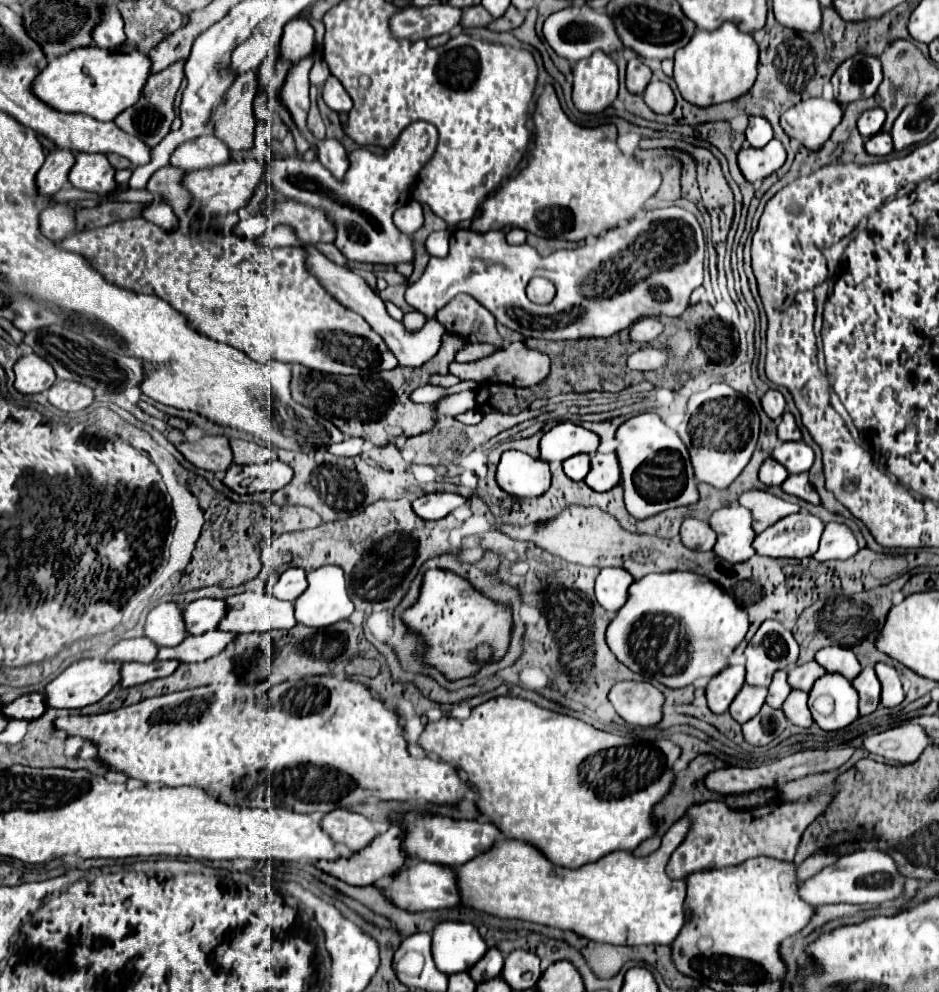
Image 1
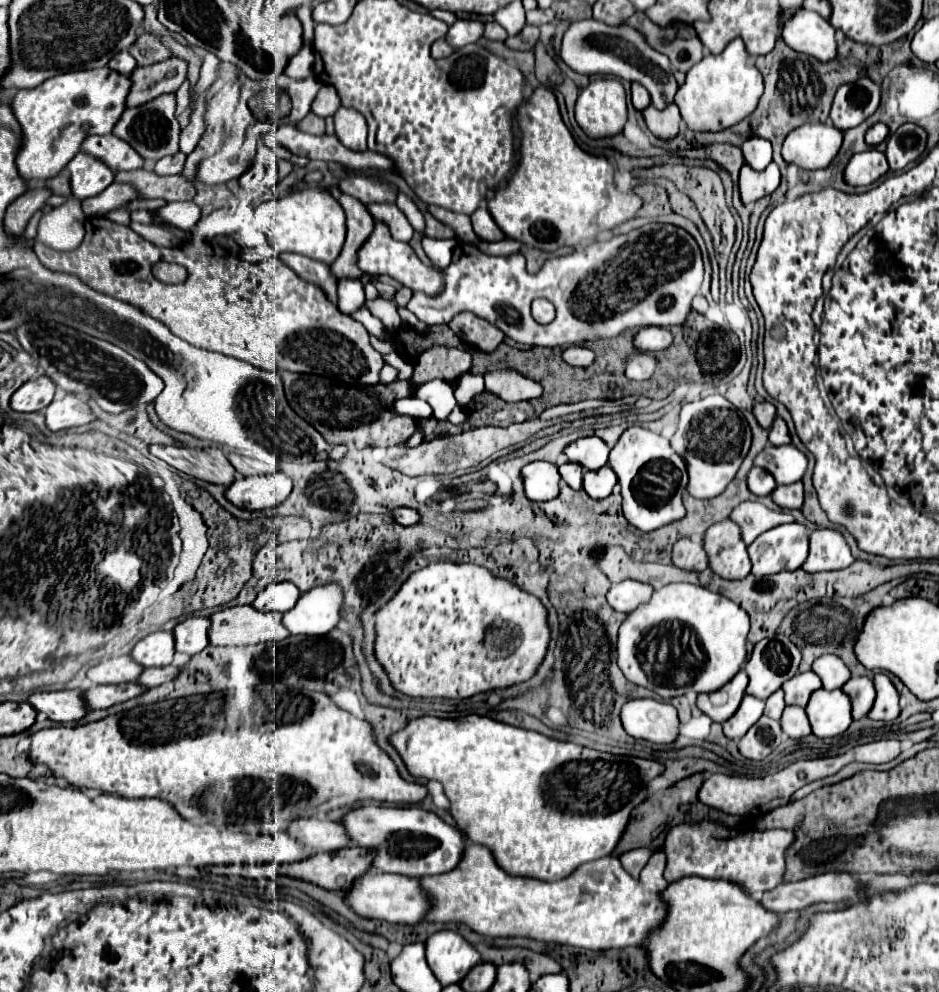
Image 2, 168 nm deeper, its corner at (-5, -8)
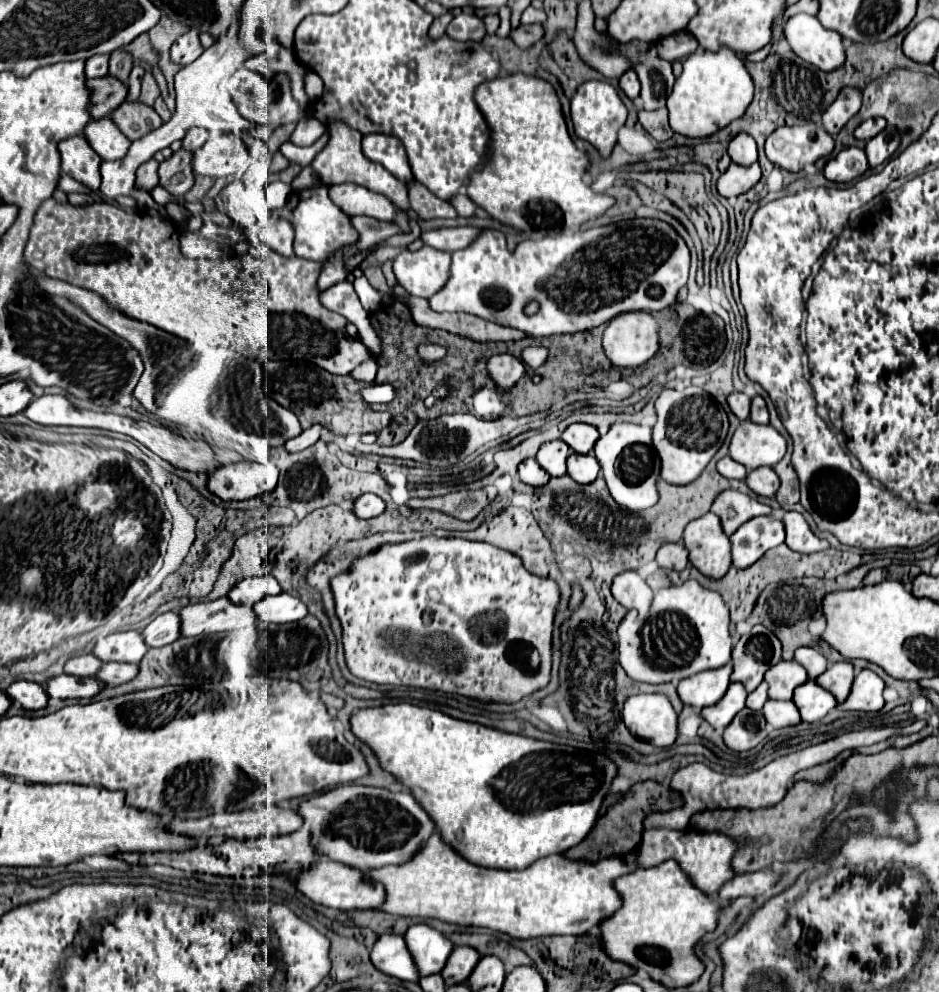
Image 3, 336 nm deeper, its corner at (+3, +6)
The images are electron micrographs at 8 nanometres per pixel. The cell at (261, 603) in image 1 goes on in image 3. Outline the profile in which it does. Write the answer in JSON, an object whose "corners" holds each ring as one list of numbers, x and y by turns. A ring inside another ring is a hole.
{"corners":[[226,596,218,600,188,604,180,610,180,614,182,614,182,636,230,632,258,622,254,608,232,604]]}

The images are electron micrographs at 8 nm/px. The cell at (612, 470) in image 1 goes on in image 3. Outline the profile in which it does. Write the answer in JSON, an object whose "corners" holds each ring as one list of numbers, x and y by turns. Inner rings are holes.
{"corners":[[572,452,568,458,568,474,578,482,578,484,590,484,596,480,600,472,600,464,596,460,596,456,582,456]]}

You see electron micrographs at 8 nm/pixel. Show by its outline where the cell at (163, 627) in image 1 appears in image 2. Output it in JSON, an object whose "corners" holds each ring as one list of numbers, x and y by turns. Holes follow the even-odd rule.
{"corners":[[154,632,142,638,130,652,132,660,142,664,142,668,150,666,168,666,174,656,174,636,172,632]]}

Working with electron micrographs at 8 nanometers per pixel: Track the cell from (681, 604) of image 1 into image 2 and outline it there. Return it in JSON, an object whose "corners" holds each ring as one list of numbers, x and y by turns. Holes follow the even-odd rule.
{"corners":[[636,580,614,584,608,592,608,604,628,614,618,632,618,666,624,676,662,698,682,696,688,688,714,692,734,678,746,658,748,614,726,596,694,584,668,584,652,592,650,584]]}

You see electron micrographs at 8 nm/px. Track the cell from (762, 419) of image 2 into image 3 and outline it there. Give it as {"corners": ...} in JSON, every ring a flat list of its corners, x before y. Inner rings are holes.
{"corners":[[732,392,732,394,728,396,728,404,730,404,732,412,734,412,740,420,746,420,746,418,750,416,750,402,752,402,752,398,746,396,746,394,742,394,742,392]]}

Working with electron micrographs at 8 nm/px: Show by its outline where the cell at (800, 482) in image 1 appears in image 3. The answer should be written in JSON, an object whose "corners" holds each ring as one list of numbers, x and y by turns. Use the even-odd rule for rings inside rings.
{"corners":[[756,468,748,474,746,478,748,486,758,494,758,496,776,496,780,488,780,478,772,468]]}

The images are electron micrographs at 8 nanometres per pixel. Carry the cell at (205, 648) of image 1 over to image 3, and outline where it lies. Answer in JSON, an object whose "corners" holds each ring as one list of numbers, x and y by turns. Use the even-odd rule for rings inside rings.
{"corners":[[106,662,100,670,100,674,96,674,106,686,118,686,122,682,128,682,132,678,136,678,140,666,138,664,126,664,126,662]]}

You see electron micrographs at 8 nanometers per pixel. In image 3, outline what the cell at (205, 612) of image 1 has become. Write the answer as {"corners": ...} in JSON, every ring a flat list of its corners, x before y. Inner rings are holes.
{"corners":[[166,612,156,616,146,628,144,628,144,638,146,644,152,648,160,648,166,644,176,642,182,636,182,618,178,612]]}

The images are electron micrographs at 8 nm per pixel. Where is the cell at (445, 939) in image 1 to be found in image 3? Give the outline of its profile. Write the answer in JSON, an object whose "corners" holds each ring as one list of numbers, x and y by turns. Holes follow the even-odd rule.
{"corners":[[428,924,410,926,404,938,422,976,438,974,446,966,446,960,454,950,454,944,442,932]]}

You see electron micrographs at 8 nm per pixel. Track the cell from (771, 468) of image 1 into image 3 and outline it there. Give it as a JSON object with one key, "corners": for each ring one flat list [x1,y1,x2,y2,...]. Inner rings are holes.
{"corners":[[724,456,720,462,718,462,718,472,726,478,738,478,738,480,746,480,748,476,748,468,742,466,740,462,732,460,730,456]]}

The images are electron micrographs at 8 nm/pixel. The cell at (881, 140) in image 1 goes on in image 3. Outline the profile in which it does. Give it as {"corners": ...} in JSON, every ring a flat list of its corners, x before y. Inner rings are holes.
{"corners":[[858,146,844,148,836,158,830,158,824,168,824,176,832,182,850,182,868,170,866,152]]}

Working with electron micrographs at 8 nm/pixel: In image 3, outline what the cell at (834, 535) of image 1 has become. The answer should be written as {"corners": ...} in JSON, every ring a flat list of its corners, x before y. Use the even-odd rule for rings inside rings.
{"corners":[[786,512,784,514,784,526,786,526,786,546,794,552,810,554,810,552,822,552,830,548,830,542,824,538,818,538,802,514,798,512]]}

